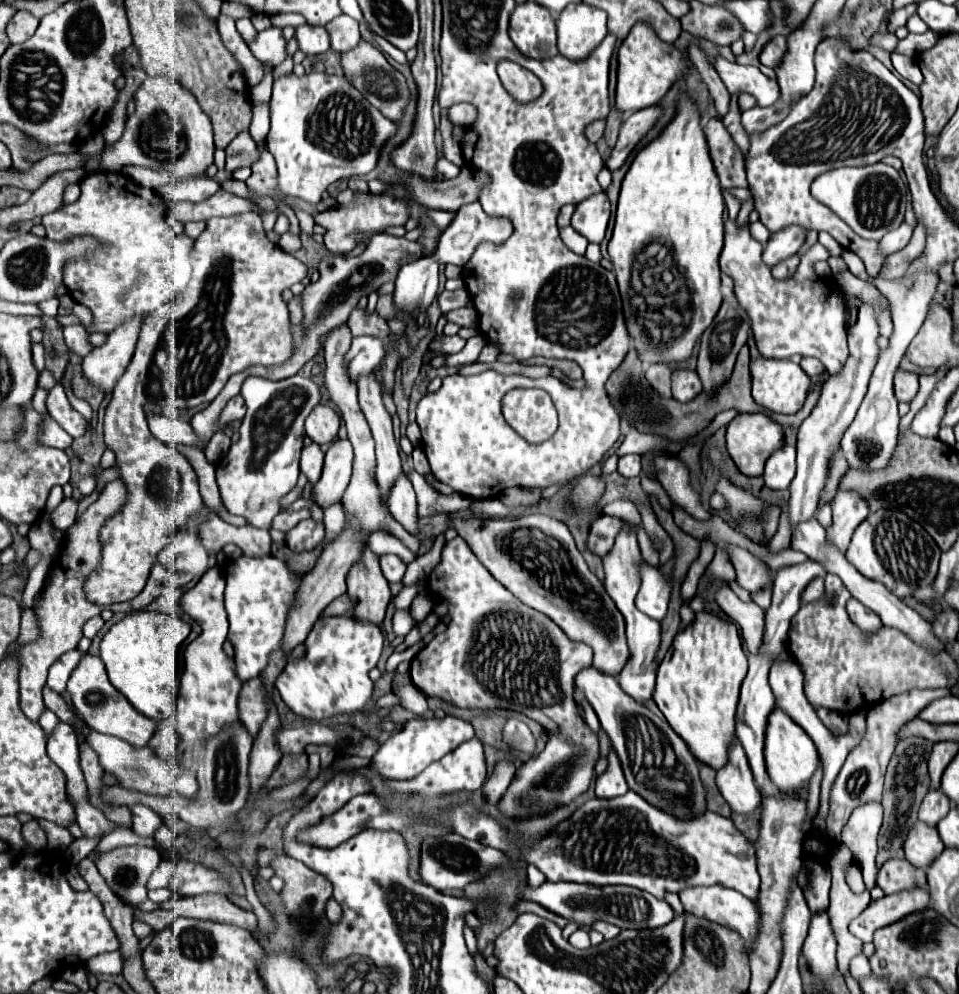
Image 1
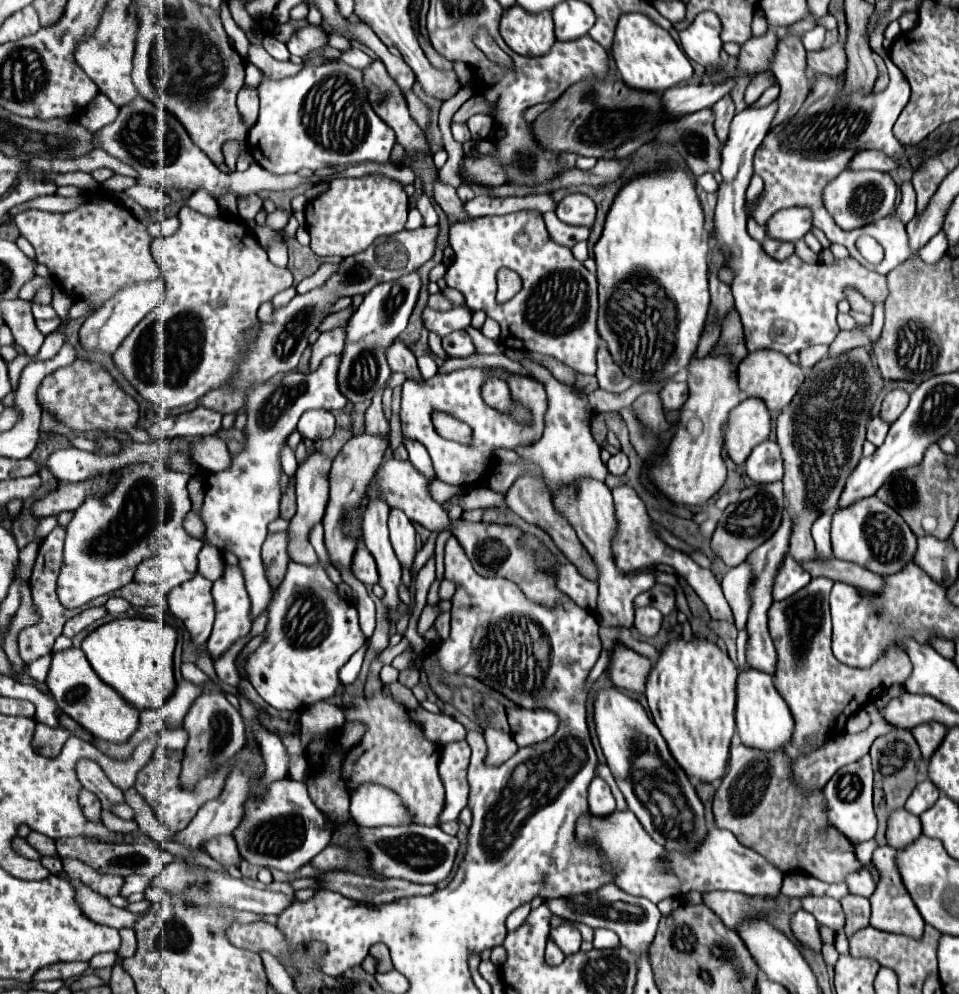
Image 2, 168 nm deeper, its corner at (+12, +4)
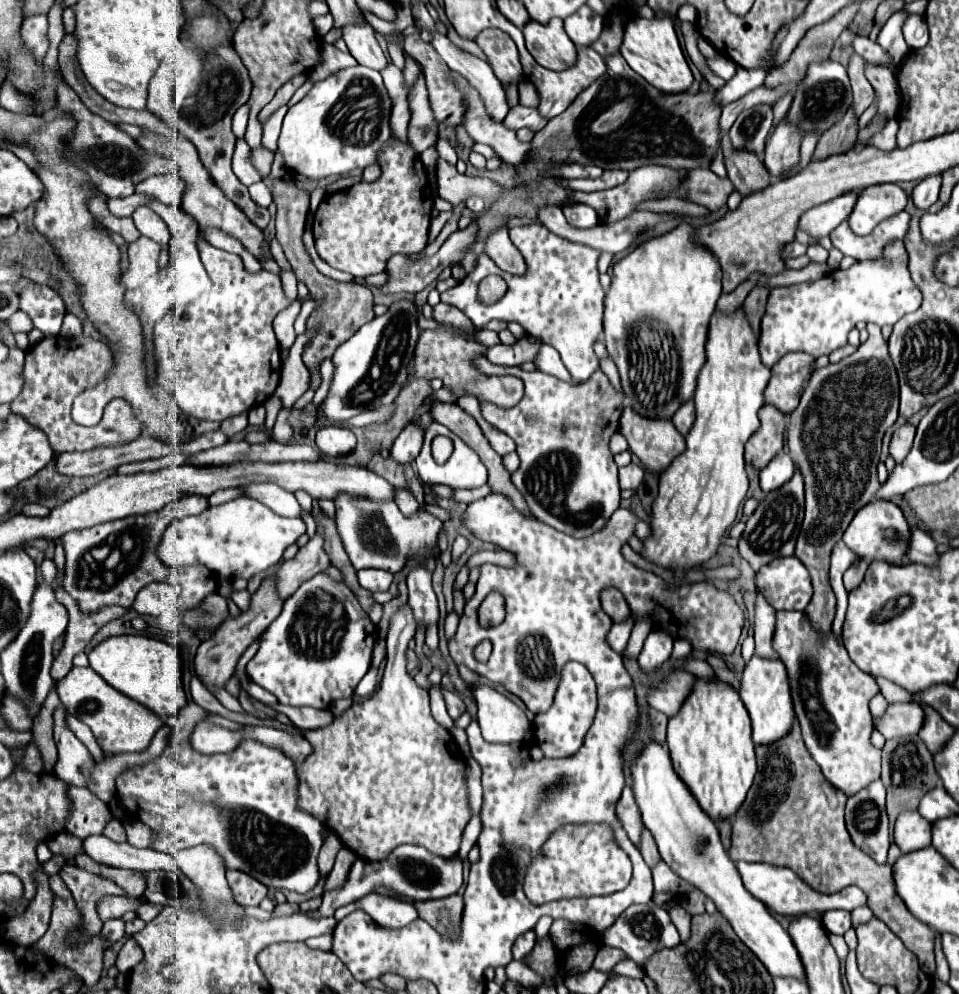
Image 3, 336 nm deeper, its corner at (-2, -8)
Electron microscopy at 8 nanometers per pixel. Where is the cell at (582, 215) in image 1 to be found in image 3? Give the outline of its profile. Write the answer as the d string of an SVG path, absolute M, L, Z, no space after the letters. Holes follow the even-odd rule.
M568 204L568 206L562 206L562 212L568 224L574 228L592 228L598 224L596 212L586 204Z

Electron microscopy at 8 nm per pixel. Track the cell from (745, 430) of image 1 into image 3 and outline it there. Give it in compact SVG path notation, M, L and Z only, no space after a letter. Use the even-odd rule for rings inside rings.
M764 404L758 416L760 416L760 428L746 444L746 462L760 470L784 446L784 414L778 408Z

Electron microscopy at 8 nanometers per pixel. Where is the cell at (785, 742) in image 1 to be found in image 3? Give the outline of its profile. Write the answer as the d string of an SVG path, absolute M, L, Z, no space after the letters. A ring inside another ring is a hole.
M754 654L742 672L740 698L752 720L754 744L770 744L770 742L780 740L780 736L786 736L788 728L794 722L794 708L792 708L792 698L790 698L788 672L782 660L778 658L768 660L768 658L760 658Z

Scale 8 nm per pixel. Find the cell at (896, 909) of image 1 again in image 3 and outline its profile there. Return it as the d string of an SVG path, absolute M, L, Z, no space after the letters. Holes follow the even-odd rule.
M844 910L826 912L822 916L822 922L830 934L844 934L848 930L848 912L844 912Z

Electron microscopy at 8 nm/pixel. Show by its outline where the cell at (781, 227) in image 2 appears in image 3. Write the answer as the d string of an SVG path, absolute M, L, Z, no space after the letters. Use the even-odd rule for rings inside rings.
M848 192L826 204L814 206L812 210L802 214L800 232L814 236L816 240L828 236L840 222L844 222L852 214L856 200L858 200L858 192Z

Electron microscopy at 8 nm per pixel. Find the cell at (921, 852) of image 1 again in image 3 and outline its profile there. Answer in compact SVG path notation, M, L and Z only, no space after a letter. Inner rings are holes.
M904 810L894 824L894 842L904 854L926 848L930 846L930 826L916 810Z

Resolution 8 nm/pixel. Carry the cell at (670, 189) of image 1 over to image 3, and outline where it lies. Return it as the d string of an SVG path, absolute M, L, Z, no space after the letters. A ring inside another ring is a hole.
M680 224L674 232L652 238L636 246L626 258L614 264L612 284L604 300L604 344L618 366L620 384L626 404L640 416L670 420L674 412L692 398L696 390L696 376L704 366L704 344L708 336L710 316L722 294L722 272L718 260L706 248L692 242L694 228Z

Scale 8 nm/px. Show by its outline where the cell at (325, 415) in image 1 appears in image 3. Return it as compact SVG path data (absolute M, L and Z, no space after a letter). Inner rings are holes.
M326 426L316 434L316 446L324 456L330 456L330 458L346 456L354 450L356 436L346 428Z

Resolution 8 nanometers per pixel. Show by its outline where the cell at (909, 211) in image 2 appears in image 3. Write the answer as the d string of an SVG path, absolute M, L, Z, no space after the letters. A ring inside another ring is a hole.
M932 174L926 176L912 192L912 200L916 204L918 210L928 210L936 200L938 200L938 192L940 192L940 184L942 184L942 174Z

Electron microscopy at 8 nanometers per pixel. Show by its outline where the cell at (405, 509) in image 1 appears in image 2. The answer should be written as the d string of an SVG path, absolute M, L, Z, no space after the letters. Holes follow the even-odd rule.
M392 508L390 518L388 518L388 528L390 528L390 542L392 542L392 548L398 556L398 560L410 568L414 554L416 554L414 524L402 510Z

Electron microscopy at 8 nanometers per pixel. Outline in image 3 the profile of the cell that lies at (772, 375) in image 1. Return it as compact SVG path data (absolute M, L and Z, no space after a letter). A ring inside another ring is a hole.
M788 352L772 366L772 378L766 386L766 404L776 406L782 414L796 410L800 396L810 380L814 356L806 352Z

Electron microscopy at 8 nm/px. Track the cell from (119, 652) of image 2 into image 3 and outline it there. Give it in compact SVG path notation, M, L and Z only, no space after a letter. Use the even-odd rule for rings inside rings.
M114 636L100 642L88 654L90 668L112 688L150 708L158 716L174 716L186 706L186 690L176 650L162 640L146 636Z

